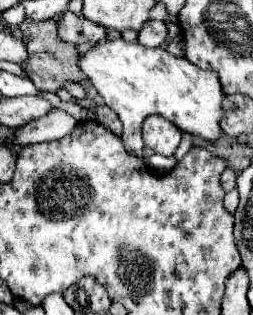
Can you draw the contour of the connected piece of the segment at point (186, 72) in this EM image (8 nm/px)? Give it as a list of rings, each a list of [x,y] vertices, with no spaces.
[[[103,40],[85,54],[81,54],[79,68],[103,96],[105,104],[117,112],[123,122],[121,140],[127,152],[143,158],[141,124],[147,116],[159,114],[171,120],[181,132],[199,136],[207,142],[217,142],[223,134],[219,122],[223,118],[221,102],[225,92],[219,76],[213,70],[203,70],[191,64],[187,58],[177,58],[161,48],[145,48],[139,42]]]

